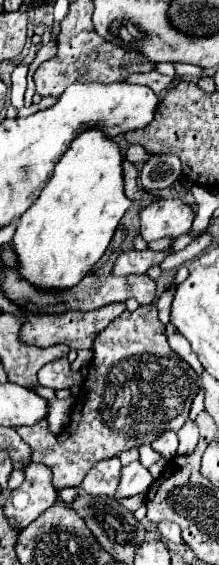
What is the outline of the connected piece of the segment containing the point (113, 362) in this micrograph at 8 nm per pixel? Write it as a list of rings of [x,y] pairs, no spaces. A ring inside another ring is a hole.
[[[156,304],[140,306],[140,308],[134,310],[134,312],[124,310],[108,328],[104,328],[104,330],[96,336],[96,340],[94,340],[94,358],[92,358],[92,362],[90,362],[90,366],[88,366],[86,380],[84,380],[82,390],[80,390],[80,394],[78,394],[78,398],[76,398],[76,404],[74,404],[74,408],[72,408],[70,424],[68,424],[60,434],[56,434],[56,436],[48,430],[48,422],[46,422],[46,420],[44,420],[44,422],[36,422],[36,424],[32,424],[32,426],[18,426],[16,432],[18,432],[20,438],[24,438],[24,442],[28,442],[28,446],[32,448],[32,460],[38,462],[38,464],[44,464],[44,466],[48,466],[48,468],[52,470],[52,484],[54,484],[56,488],[76,488],[76,486],[82,484],[82,478],[86,476],[86,472],[88,472],[96,462],[100,462],[100,460],[104,460],[104,458],[118,456],[120,452],[126,452],[126,450],[130,450],[130,448],[138,448],[138,446],[142,446],[142,444],[150,444],[150,442],[154,442],[162,432],[168,432],[168,430],[174,430],[174,432],[176,432],[176,430],[180,430],[180,428],[184,426],[184,422],[188,420],[190,404],[192,404],[194,396],[198,394],[198,390],[200,390],[200,376],[198,376],[176,352],[172,352],[172,348],[168,346],[168,342],[166,342],[166,338],[164,338],[164,324],[158,320]]]

